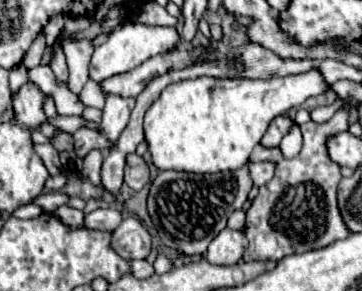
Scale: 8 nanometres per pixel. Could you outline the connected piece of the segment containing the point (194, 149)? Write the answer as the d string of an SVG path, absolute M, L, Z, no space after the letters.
M318 72L302 76L284 76L272 80L218 80L196 78L166 86L160 98L144 116L146 144L158 170L180 170L194 174L216 174L242 168L252 148L266 134L268 124L276 116L286 116L292 108L300 108L310 96L326 92L330 86Z

